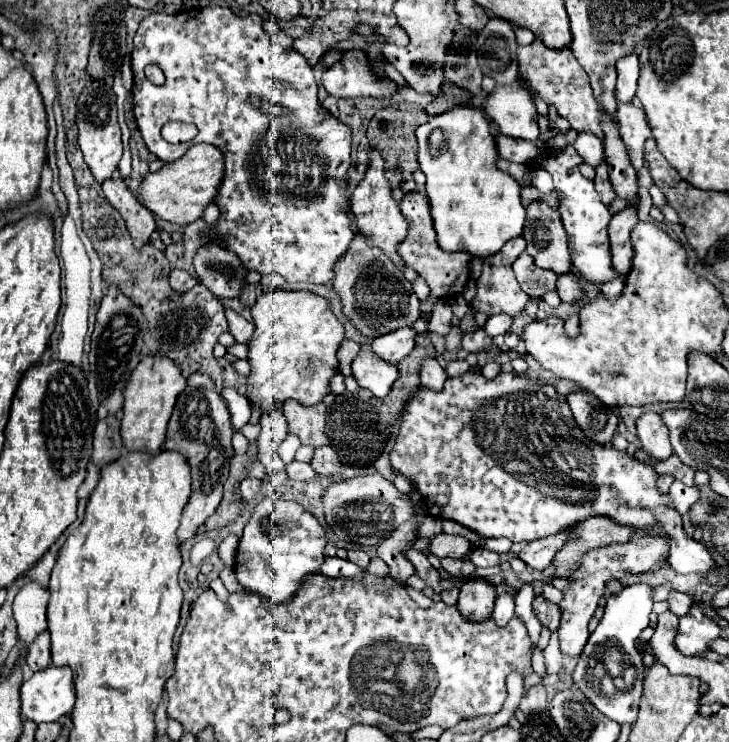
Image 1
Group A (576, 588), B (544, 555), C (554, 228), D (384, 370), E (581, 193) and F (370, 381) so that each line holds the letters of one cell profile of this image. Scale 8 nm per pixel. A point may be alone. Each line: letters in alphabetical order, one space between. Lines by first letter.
A
B
C
D F
E

